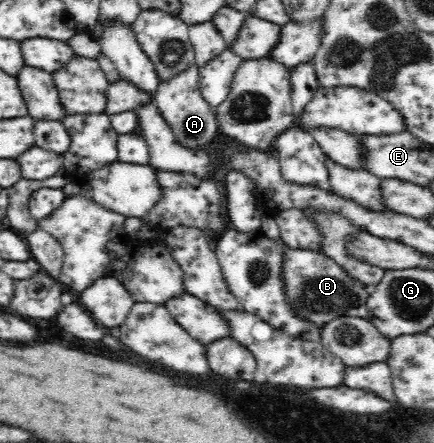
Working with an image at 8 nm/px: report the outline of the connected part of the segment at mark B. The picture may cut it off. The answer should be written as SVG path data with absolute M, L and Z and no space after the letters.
M284 249L282 278L286 300L302 318L320 326L338 317L368 317L367 301L375 286L366 286L348 276L348 272L322 251Z

